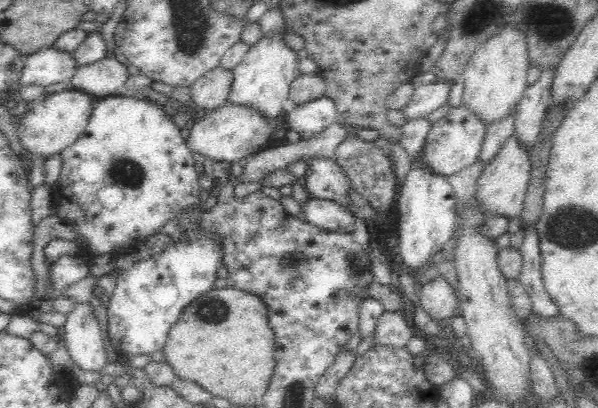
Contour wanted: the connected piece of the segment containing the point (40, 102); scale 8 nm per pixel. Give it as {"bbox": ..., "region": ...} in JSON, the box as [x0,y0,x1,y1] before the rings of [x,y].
{"bbox":[16,88,93,159],"region":[[[71,88],[54,94],[44,93],[29,101],[16,126],[16,135],[23,150],[31,153],[31,157],[41,156],[48,159],[73,145],[73,142],[85,131],[85,125],[93,111],[91,103],[93,103],[91,95]]]}

